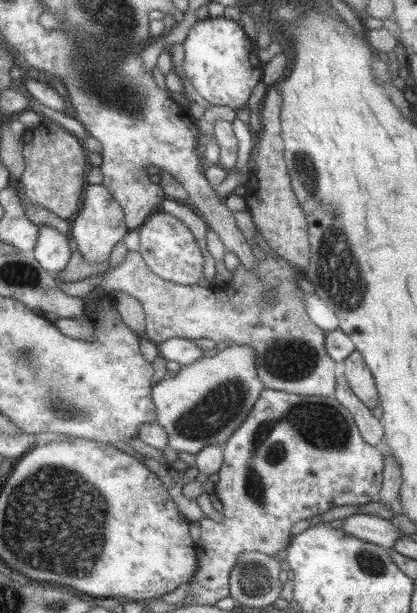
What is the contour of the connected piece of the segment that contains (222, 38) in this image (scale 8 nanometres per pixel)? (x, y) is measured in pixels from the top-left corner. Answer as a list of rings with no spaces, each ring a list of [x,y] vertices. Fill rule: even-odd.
[[[208,16],[196,20],[196,25],[190,29],[181,46],[184,75],[208,103],[238,110],[239,106],[247,103],[258,82],[263,80],[264,66],[254,45],[243,28],[232,19]]]

